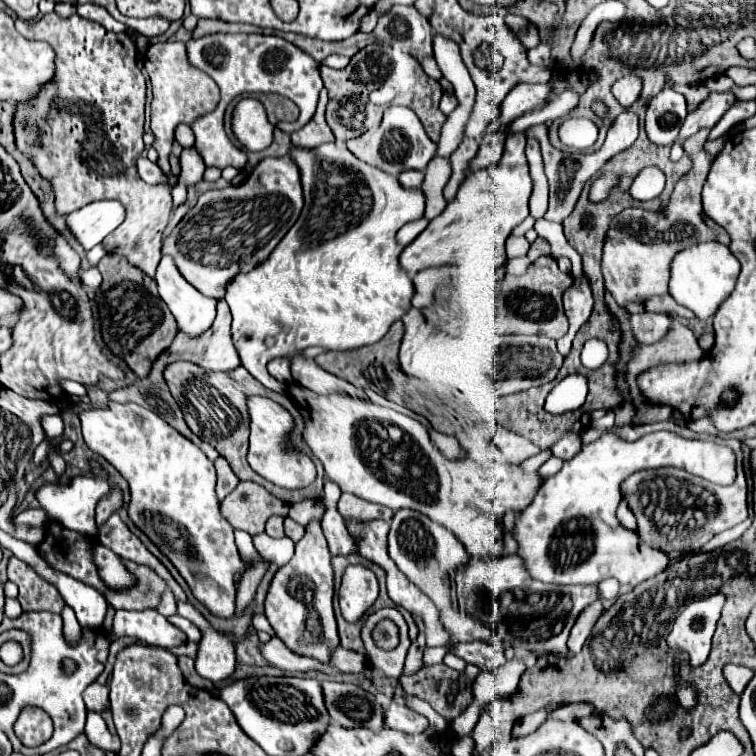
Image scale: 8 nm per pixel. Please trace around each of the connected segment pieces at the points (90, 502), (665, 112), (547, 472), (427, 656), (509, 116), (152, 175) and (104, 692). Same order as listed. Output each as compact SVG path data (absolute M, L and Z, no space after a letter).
M72 477L68 483L54 481L54 483L44 483L40 489L36 489L36 501L40 503L40 509L46 511L48 519L64 525L70 531L86 533L88 537L94 535L94 509L98 501L108 495L110 487L108 481L104 479L94 479L94 477Z
M662 89L648 105L646 135L656 145L672 145L686 115L686 97L674 89Z
M550 457L540 469L538 469L538 473L544 477L544 479L548 479L548 477L552 477L552 475L556 475L560 469L562 469L562 459L558 459L558 457Z
M426 647L424 649L424 657L422 657L422 665L424 667L438 665L438 663L442 663L446 653L448 653L448 647Z
M518 83L504 99L500 109L500 121L510 123L512 119L534 111L546 103L550 97L550 83L546 85L530 85L530 83Z
M138 157L136 159L136 169L140 178L149 184L159 184L164 181L164 175L160 171L160 167L152 161L148 161L146 157Z
M90 683L84 691L84 703L88 709L94 709L94 711L102 711L108 707L108 693L110 689L106 685L100 685L100 683Z

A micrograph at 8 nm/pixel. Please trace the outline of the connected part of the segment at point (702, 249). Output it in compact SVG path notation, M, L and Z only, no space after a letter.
M706 241L692 245L674 255L670 263L670 281L668 293L676 303L688 307L698 319L708 319L716 313L720 303L732 293L736 279L740 273L738 259L730 253L730 249L718 241Z

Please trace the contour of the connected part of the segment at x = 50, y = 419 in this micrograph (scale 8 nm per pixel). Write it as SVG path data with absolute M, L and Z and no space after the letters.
M46 415L46 417L42 417L42 429L48 437L60 437L64 425L58 415Z

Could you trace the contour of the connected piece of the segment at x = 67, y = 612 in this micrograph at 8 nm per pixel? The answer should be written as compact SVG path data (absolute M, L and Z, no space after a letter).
M68 605L62 611L62 619L64 619L64 637L66 637L66 641L70 641L70 645L78 645L78 641L82 641L82 627L78 625L76 615Z

